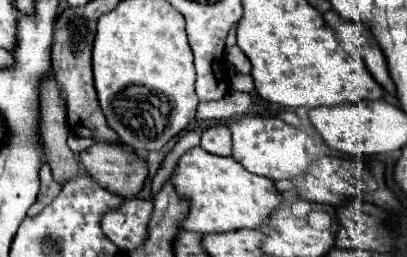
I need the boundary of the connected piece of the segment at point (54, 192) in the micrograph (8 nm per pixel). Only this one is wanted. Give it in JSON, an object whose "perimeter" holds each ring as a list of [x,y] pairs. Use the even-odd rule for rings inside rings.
{"perimeter":[[[45,163],[45,165],[41,167],[41,191],[39,191],[37,203],[35,203],[33,207],[37,207],[37,211],[39,211],[41,207],[49,205],[49,203],[59,195],[59,191],[61,191],[61,187],[59,187],[59,183],[51,177],[51,169],[49,169],[49,165]]]}

